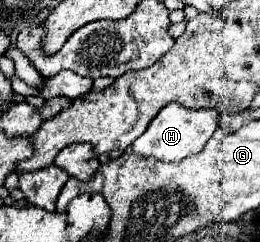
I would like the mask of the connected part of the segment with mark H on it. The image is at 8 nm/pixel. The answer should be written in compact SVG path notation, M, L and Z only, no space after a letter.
M168 103L152 119L148 129L132 143L132 153L142 157L156 157L160 161L180 161L190 153L198 153L212 137L220 113L216 109L184 109L178 103Z

